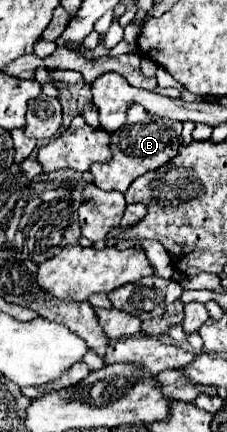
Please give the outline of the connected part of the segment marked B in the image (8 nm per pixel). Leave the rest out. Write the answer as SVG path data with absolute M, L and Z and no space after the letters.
M135 106L135 120L129 120L123 126L123 130L111 134L113 158L103 164L99 162L91 164L89 172L93 174L95 186L99 186L101 190L125 192L135 178L167 164L175 156L179 146L181 146L181 122L147 116L147 112L141 106Z

